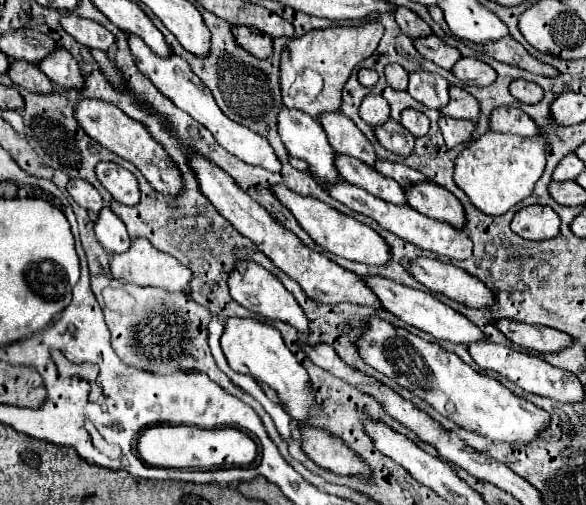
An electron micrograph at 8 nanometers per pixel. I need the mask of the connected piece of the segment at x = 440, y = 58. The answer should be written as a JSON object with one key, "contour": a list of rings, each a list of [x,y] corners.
{"contour":[[[434,34],[428,38],[416,38],[414,46],[426,60],[438,64],[444,70],[452,70],[452,66],[462,58],[462,54],[454,46],[448,46]]]}

